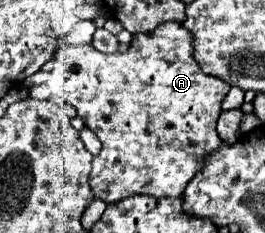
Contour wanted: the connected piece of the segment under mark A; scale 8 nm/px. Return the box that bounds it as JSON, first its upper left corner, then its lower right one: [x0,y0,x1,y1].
[56,22,230,202]

